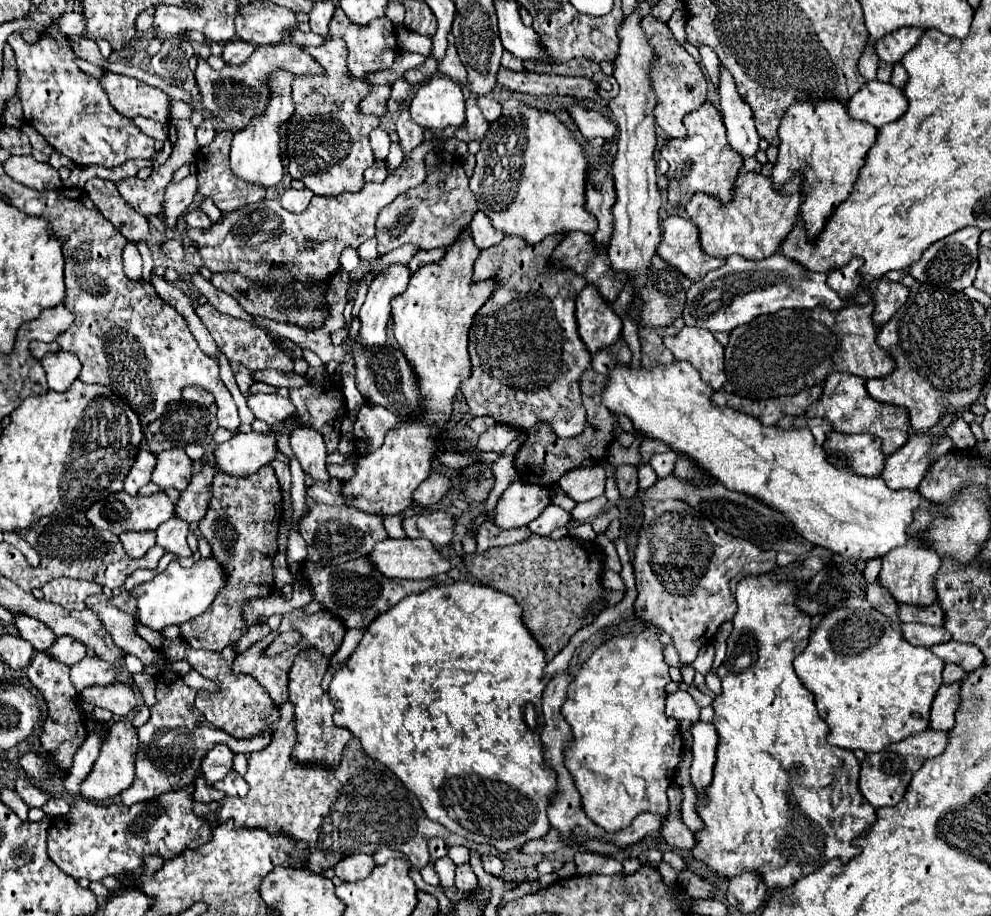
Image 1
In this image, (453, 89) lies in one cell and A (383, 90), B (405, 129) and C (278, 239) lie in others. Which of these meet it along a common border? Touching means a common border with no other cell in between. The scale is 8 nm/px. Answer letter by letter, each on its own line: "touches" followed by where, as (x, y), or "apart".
A: apart
B: touches (413, 119)
C: touches (448, 126)

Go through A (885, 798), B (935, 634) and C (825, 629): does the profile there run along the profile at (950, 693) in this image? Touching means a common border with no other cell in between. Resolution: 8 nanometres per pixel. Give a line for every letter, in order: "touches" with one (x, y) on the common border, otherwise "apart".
A: touches (937, 730)
B: apart
C: touches (930, 707)

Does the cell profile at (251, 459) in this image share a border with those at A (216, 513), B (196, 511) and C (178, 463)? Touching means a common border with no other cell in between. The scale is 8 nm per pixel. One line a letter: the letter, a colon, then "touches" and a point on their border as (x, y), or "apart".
A: touches (242, 476)
B: touches (215, 465)
C: apart

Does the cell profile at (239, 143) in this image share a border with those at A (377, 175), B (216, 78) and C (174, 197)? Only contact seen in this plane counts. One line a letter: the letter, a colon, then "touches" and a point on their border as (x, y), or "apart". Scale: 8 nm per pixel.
A: apart
B: touches (268, 93)
C: apart

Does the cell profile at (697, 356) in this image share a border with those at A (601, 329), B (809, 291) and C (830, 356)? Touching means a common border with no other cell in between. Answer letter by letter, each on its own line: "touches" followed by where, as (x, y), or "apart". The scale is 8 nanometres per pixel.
A: apart
B: touches (701, 327)
C: touches (724, 367)

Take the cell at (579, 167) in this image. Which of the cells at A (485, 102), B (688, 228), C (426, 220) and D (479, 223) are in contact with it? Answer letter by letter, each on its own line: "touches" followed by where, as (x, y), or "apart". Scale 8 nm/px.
A: touches (500, 114)
B: apart
C: touches (473, 193)
D: touches (491, 222)

